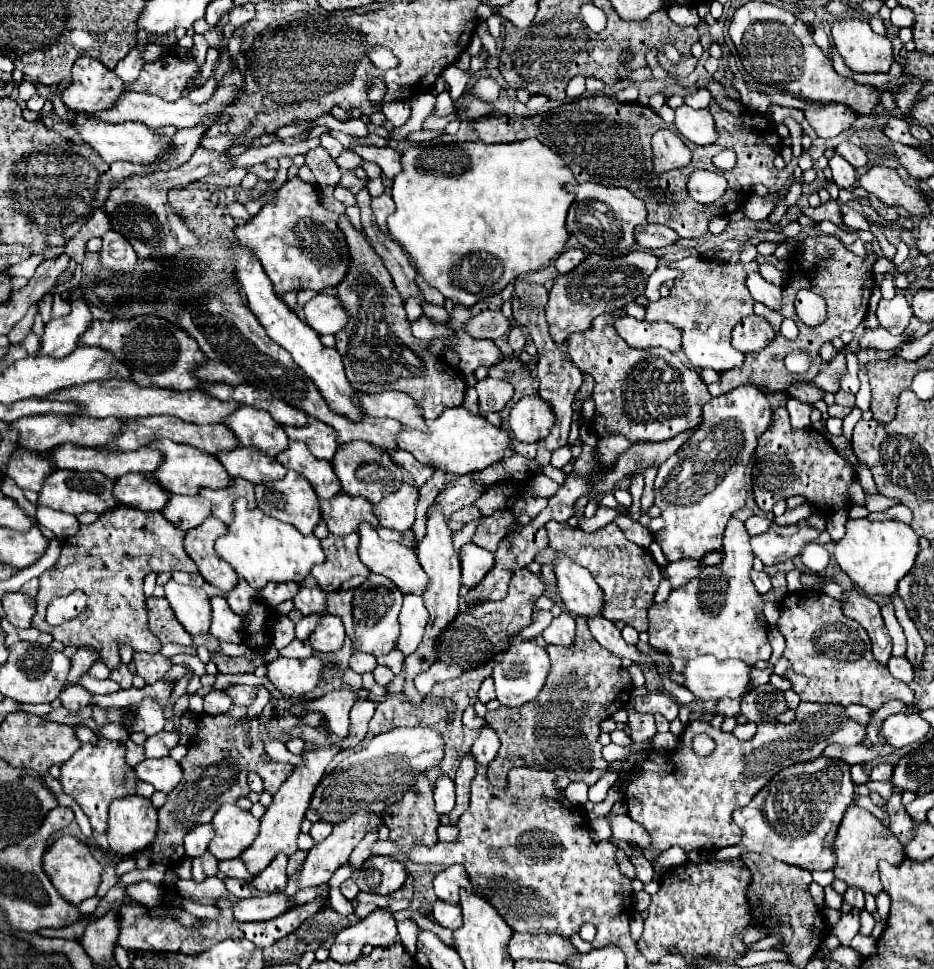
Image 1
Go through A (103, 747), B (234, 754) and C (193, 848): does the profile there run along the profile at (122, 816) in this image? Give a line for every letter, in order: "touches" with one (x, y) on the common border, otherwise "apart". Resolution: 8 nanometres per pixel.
A: touches (110, 804)
B: touches (157, 829)
C: apart

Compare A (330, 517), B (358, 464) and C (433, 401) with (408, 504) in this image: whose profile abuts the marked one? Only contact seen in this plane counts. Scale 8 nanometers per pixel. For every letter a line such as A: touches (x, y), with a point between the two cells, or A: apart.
A: touches (374, 514)
B: touches (389, 493)
C: apart

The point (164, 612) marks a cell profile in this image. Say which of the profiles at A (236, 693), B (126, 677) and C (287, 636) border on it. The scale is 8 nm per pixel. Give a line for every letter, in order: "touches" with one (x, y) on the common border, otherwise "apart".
A: apart
B: apart
C: apart

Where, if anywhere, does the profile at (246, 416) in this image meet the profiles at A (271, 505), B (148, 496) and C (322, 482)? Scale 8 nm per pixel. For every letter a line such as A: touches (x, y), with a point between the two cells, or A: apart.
A: apart
B: apart
C: touches (283, 449)

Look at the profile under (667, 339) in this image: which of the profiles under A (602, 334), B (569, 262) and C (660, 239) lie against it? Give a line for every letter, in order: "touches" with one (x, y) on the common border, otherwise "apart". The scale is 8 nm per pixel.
A: touches (637, 347)
B: apart
C: apart

